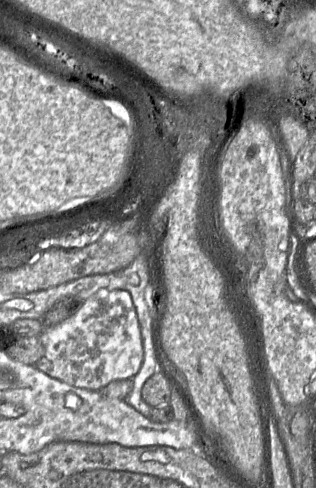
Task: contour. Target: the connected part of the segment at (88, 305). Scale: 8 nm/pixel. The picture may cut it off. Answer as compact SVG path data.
M101 289L85 300L79 310L56 328L62 328L64 339L82 343L80 348L67 351L63 341L56 349L58 368L65 369L65 383L74 387L84 387L92 379L100 384L109 384L115 380L134 377L144 361L144 348L138 315L132 301L131 293Z

